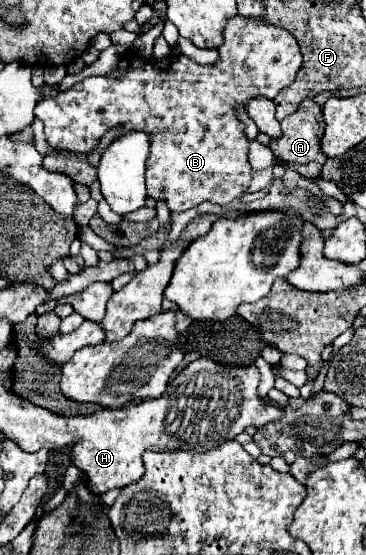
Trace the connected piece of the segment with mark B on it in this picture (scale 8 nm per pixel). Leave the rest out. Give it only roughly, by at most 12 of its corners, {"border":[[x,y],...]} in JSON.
{"border":[[229,20],[219,62],[125,54],[37,102],[53,148],[151,136],[147,194],[185,212],[251,184],[233,104],[275,98],[297,40]]}

